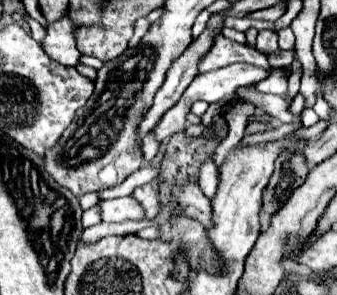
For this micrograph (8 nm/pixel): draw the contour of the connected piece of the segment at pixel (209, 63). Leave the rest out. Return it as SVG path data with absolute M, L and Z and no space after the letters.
M217 36L211 52L201 60L199 72L217 70L217 68L229 66L233 62L249 62L249 64L255 64L255 66L269 68L265 54L261 54L259 50L255 50L247 44L237 44L233 40L227 40L225 36Z

